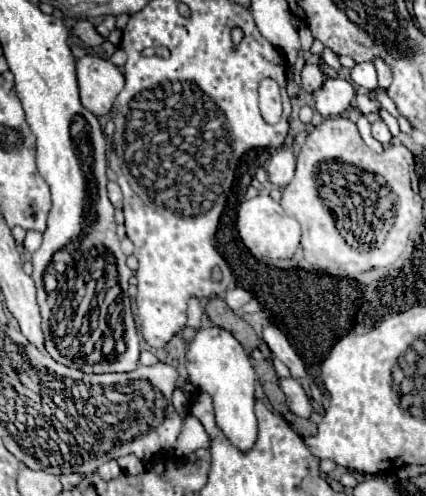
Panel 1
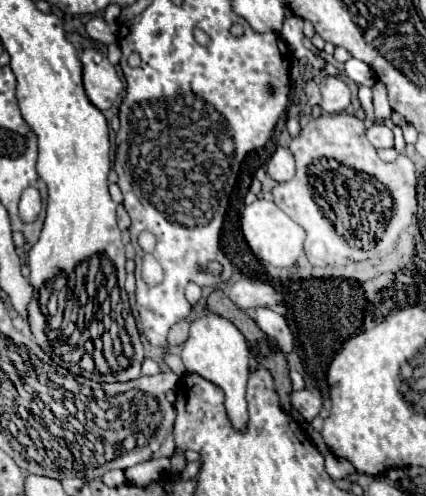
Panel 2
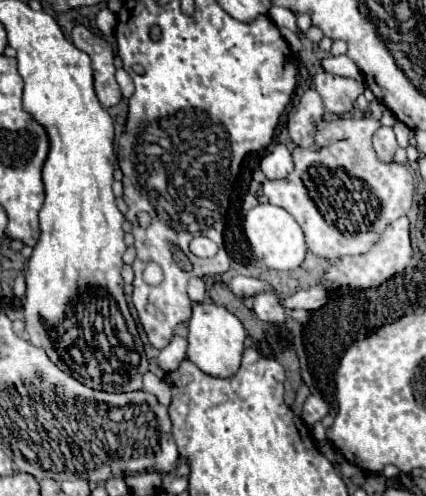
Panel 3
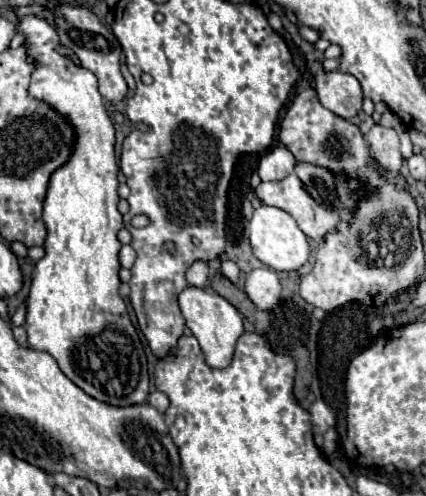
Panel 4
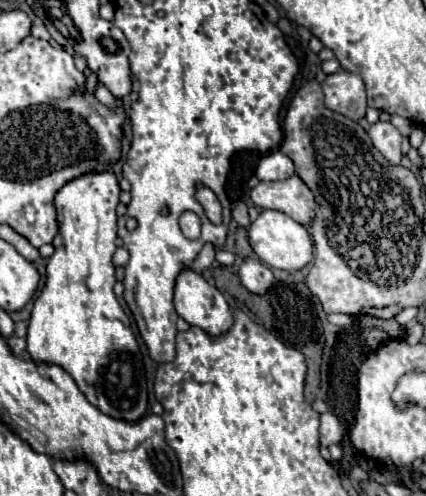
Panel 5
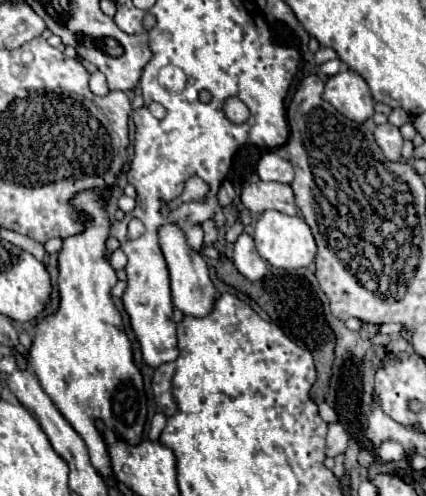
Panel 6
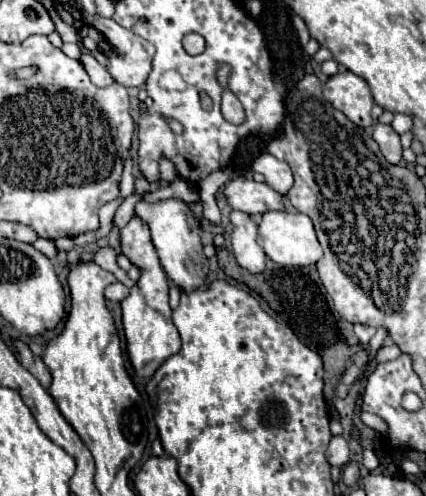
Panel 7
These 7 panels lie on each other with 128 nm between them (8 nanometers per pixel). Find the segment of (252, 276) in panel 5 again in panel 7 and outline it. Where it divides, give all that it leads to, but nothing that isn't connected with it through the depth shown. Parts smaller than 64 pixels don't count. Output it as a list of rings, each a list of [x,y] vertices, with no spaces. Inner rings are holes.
[[[232,210],[230,212],[230,222],[232,222],[232,252],[238,260],[238,264],[252,274],[258,274],[264,270],[266,254],[256,242],[258,238],[258,224],[256,220],[246,214]]]

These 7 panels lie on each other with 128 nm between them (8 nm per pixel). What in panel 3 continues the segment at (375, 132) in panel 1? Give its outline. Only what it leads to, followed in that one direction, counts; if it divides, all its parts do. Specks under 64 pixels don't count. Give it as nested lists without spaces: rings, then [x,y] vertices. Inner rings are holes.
[[[382,126],[374,134],[374,150],[376,150],[380,160],[384,160],[384,162],[392,162],[394,160],[394,154],[398,150],[398,142],[396,142],[396,136],[394,136],[392,128]]]

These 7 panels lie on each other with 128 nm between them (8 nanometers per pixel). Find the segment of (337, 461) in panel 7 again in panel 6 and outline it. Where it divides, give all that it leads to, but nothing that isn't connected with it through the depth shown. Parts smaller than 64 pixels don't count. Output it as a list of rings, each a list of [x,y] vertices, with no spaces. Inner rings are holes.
[[[340,422],[328,426],[328,436],[326,436],[326,456],[334,458],[338,454],[344,454],[348,448],[348,432],[342,428]]]

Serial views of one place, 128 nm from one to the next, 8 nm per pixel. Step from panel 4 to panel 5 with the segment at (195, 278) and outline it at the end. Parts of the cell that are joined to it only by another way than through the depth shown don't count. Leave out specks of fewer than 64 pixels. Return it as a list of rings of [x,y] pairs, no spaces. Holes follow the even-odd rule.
[[[206,244],[206,246],[202,248],[202,252],[196,256],[196,260],[194,260],[194,264],[192,264],[192,270],[196,270],[196,272],[206,270],[206,268],[214,262],[214,252],[216,252],[216,248],[214,248],[212,244]]]

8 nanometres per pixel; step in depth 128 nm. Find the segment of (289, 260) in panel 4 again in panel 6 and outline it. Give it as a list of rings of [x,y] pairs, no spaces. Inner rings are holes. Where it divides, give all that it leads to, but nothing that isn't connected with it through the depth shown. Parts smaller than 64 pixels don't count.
[[[266,210],[254,226],[254,242],[258,254],[276,268],[304,268],[316,258],[316,242],[302,216],[286,216],[276,210]]]

